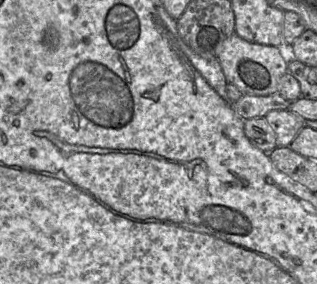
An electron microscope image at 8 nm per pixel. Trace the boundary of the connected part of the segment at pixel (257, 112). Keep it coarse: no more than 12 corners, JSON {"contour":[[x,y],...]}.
{"contour":[[279,94],[243,95],[231,104],[243,120],[288,110]]}

